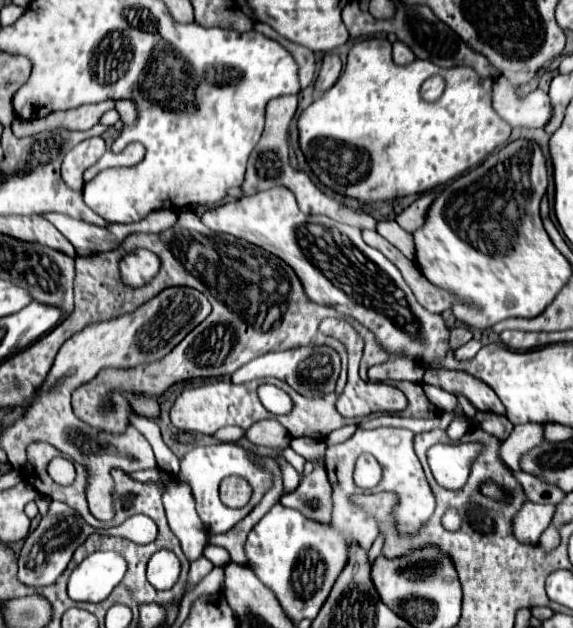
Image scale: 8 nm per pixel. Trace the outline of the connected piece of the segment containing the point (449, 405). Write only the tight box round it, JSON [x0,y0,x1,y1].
[422,385,458,412]

